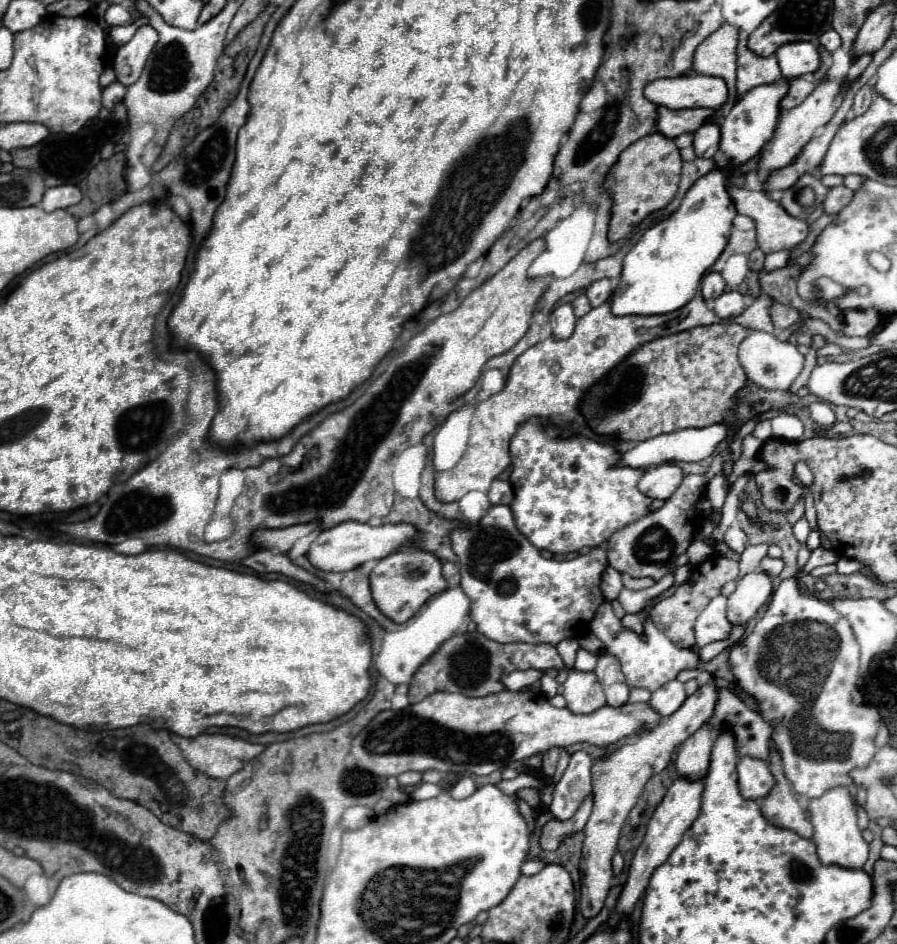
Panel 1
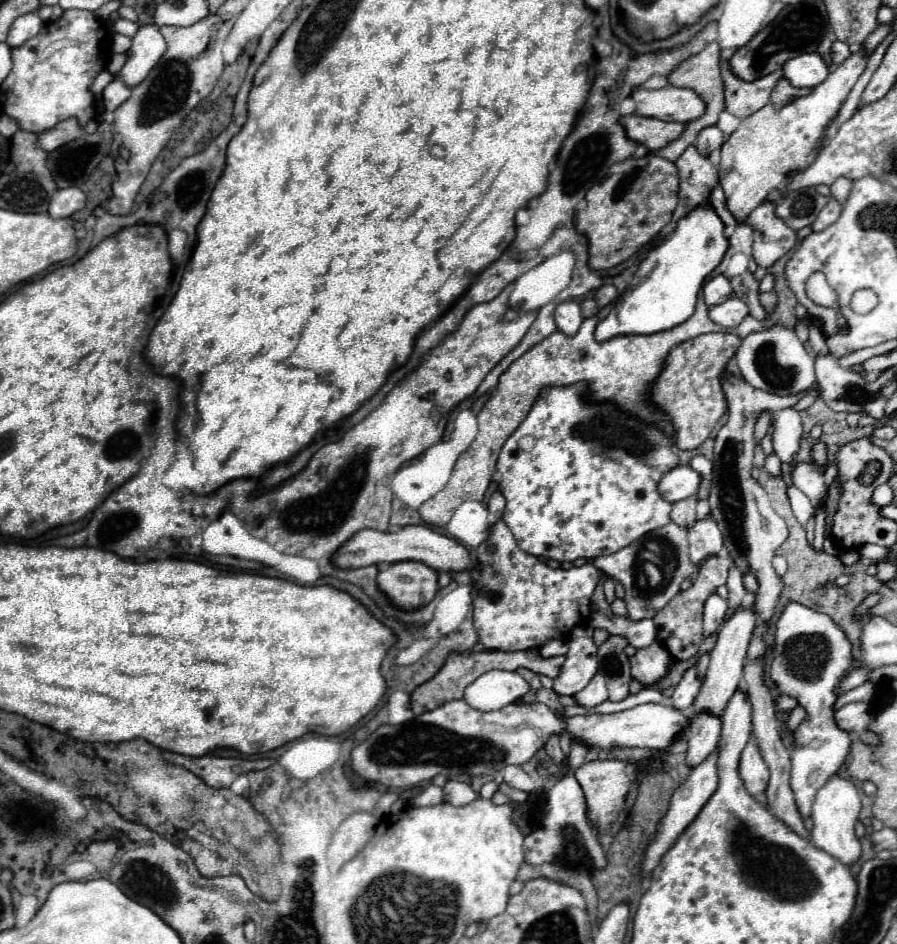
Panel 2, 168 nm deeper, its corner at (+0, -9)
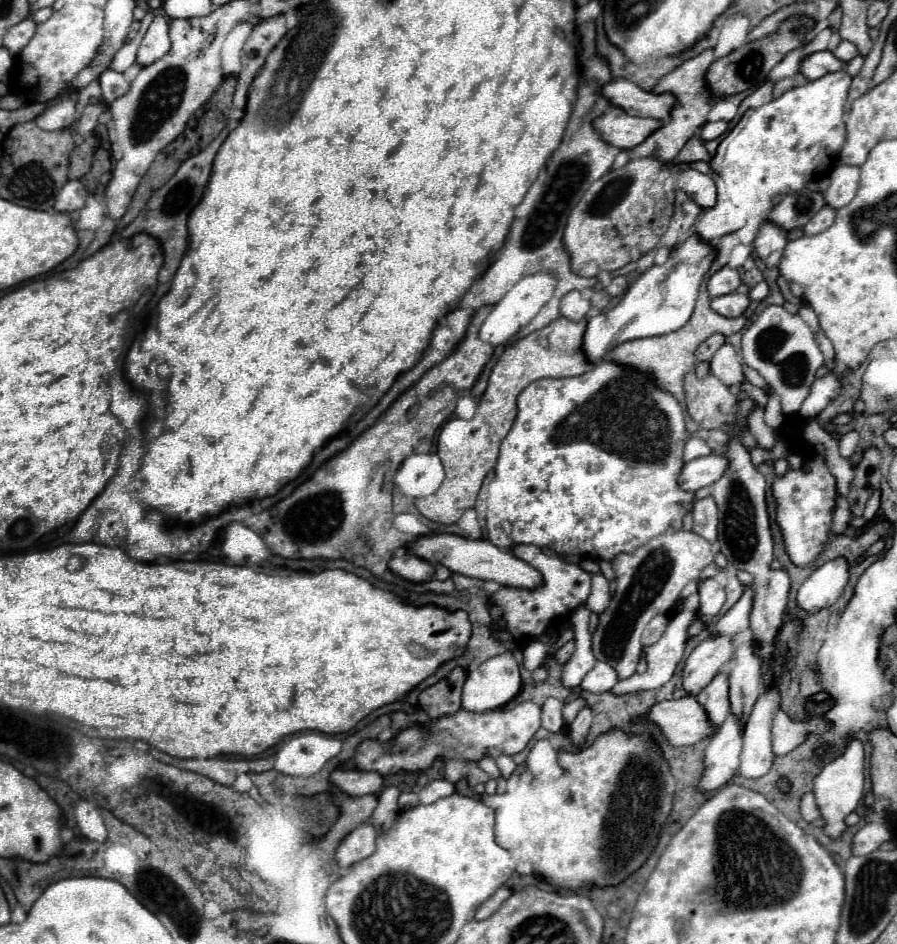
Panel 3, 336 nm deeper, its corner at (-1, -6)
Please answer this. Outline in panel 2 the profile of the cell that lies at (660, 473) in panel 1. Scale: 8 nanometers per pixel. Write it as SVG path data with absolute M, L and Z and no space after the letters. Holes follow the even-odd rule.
M677 466L659 480L657 490L661 492L661 496L665 496L665 500L679 502L697 494L699 482L701 478L691 466Z

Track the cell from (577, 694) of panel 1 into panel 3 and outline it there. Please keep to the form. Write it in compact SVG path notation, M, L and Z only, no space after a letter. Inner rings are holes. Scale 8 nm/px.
M598 661L594 665L594 669L584 677L584 681L580 683L580 687L584 691L592 691L592 693L606 693L616 683L618 683L618 675L614 673L614 667L606 665L604 661Z

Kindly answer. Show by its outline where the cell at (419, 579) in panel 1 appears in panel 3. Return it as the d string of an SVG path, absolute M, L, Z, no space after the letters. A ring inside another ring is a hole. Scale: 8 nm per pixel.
M414 553L394 555L388 561L388 567L408 581L428 581L434 577L434 565Z

